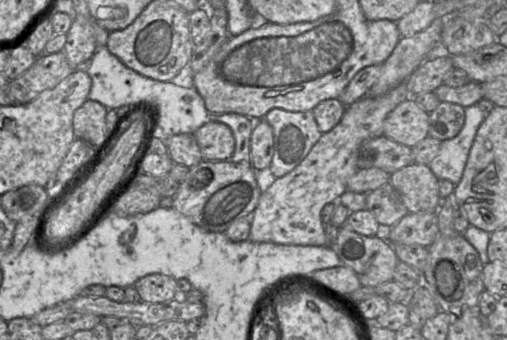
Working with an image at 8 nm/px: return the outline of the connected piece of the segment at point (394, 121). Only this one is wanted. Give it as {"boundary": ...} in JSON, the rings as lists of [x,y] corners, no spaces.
{"boundary":[[[409,97],[398,104],[386,117],[383,134],[394,142],[414,147],[428,136],[429,113]]]}

